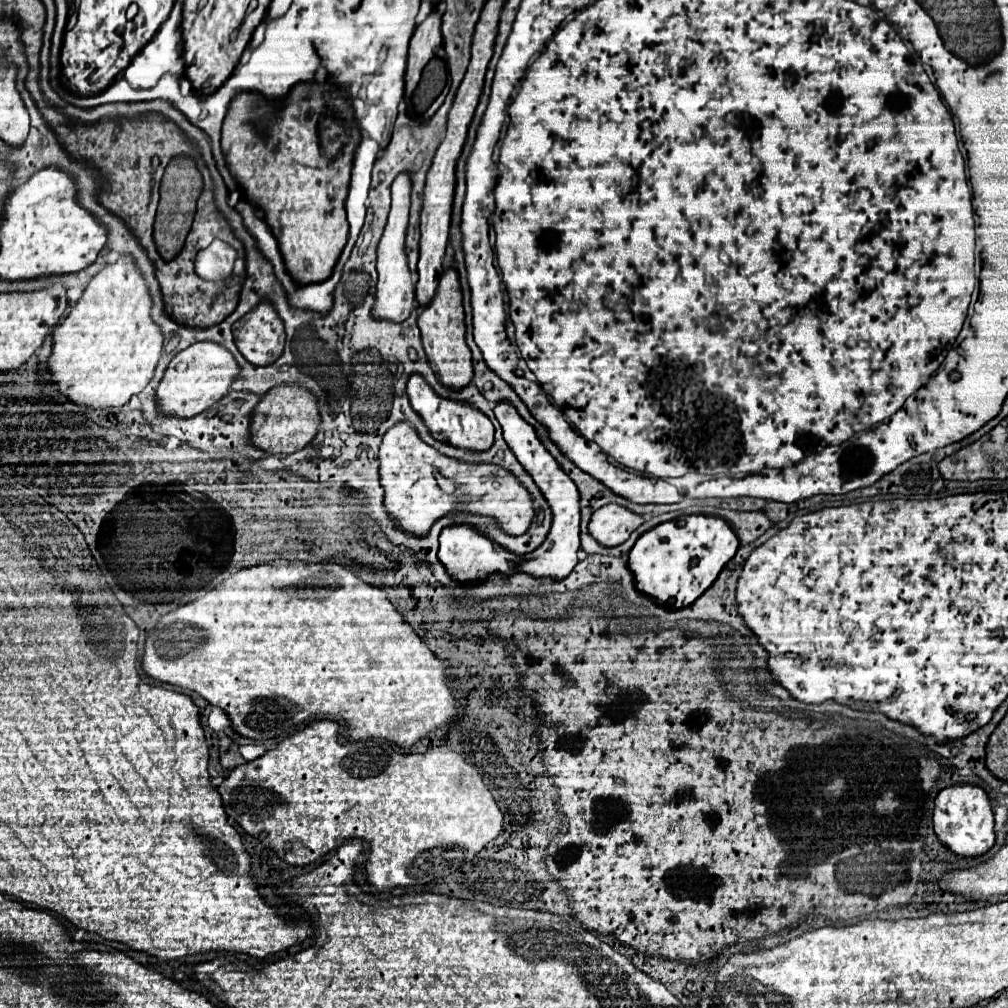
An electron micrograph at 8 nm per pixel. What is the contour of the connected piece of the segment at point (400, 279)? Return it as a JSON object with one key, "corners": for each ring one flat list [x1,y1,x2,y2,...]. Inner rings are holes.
{"corners":[[400,172,392,184,392,208,388,216,386,230,382,234,382,240,378,244,378,286,376,286,376,304,374,304,374,316,386,318,394,322,402,322,410,316,416,296,414,296,414,282,408,268,408,256,406,256,406,230,408,230,408,212,410,212,410,190,412,190,412,178,410,172]]}

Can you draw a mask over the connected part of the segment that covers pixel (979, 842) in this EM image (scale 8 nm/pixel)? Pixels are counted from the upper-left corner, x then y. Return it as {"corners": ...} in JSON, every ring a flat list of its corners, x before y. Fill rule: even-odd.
{"corners":[[952,784,938,792,934,806,934,832,958,856,982,856,994,844,994,810,988,792,976,784]]}

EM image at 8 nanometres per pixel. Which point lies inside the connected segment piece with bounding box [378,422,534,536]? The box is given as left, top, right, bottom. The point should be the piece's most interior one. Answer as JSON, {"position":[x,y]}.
{"position":[421,484]}

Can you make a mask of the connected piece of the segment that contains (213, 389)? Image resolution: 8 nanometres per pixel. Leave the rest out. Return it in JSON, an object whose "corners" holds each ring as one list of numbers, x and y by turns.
{"corners":[[196,342,182,352,178,352,168,364,164,378,156,390,156,400,164,414,174,414,180,418,190,418,208,410,222,396,230,392,232,382,240,374,240,366,234,356,218,342]]}

